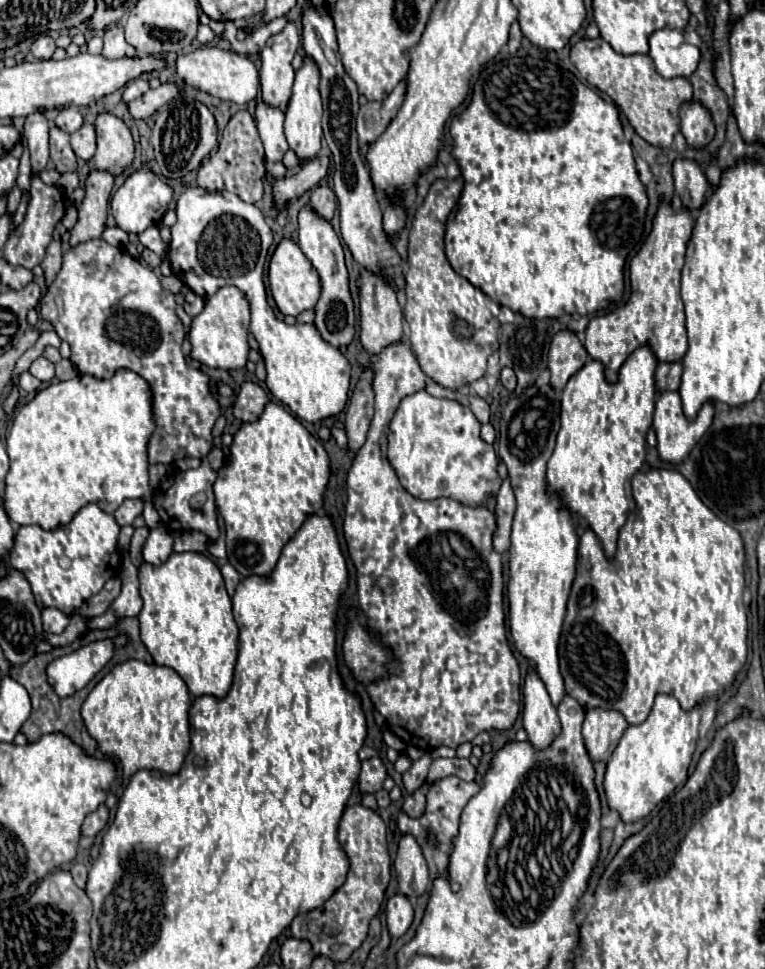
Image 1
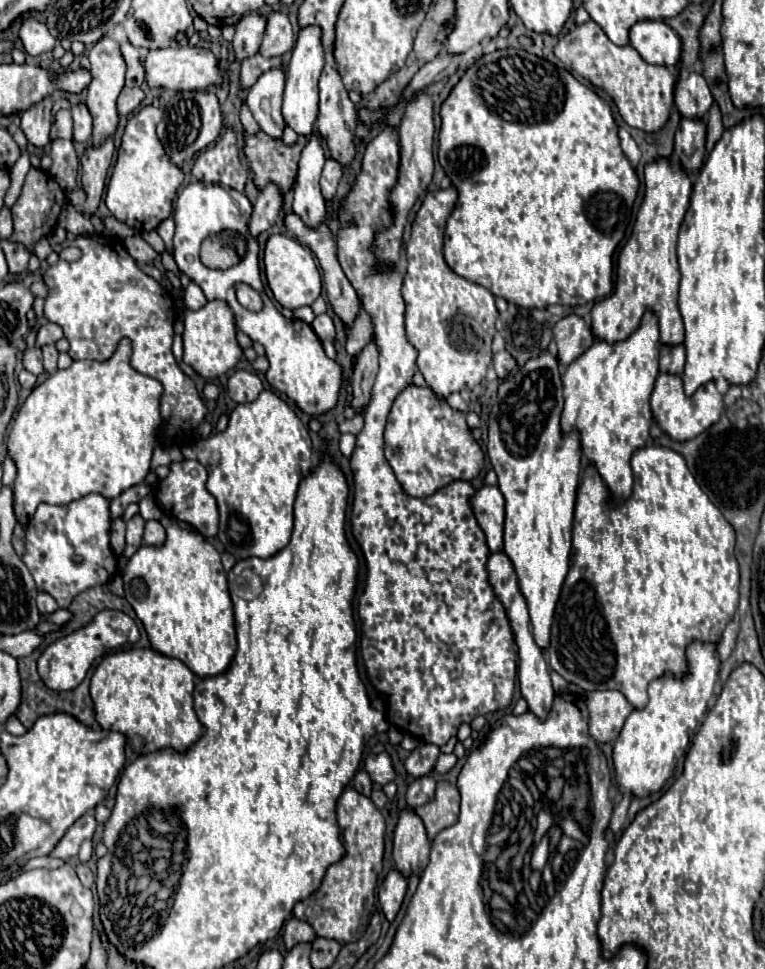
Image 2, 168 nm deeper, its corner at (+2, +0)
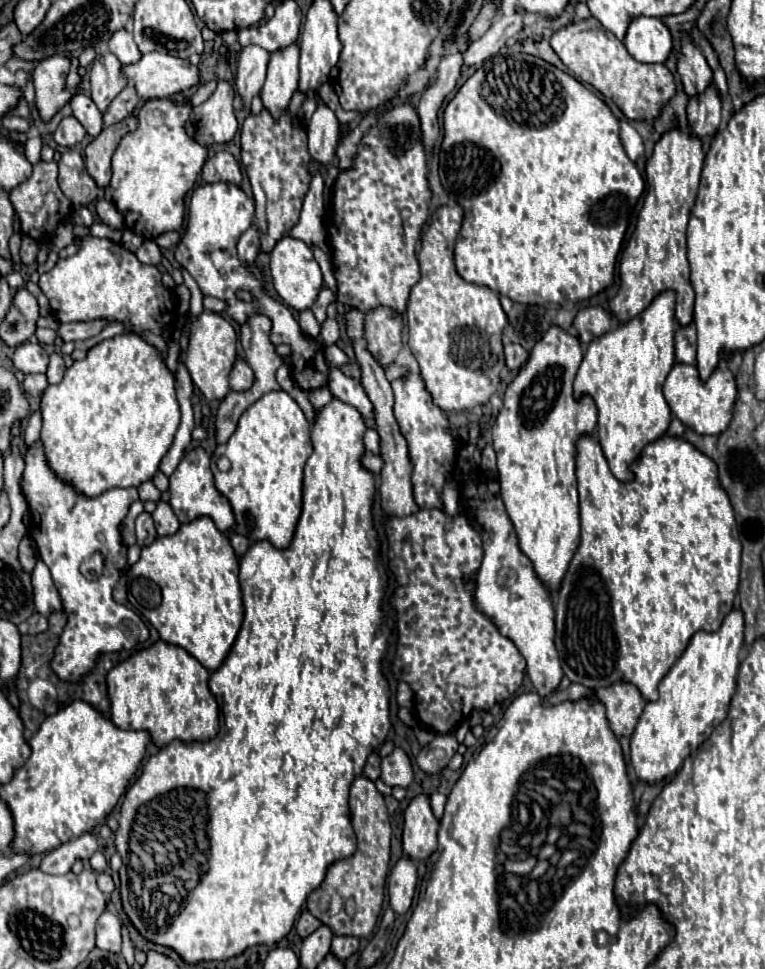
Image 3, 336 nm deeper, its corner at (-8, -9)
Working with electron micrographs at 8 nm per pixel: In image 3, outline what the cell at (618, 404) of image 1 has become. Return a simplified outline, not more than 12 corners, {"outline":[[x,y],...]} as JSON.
{"outline":[[674,291],[590,341],[574,395],[596,401],[610,471],[672,419]]}

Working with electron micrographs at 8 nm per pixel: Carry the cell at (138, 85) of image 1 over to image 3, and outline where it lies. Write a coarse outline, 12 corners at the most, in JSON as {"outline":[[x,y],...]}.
{"outline":[[128,29],[112,33],[108,49],[120,63],[142,57]]}

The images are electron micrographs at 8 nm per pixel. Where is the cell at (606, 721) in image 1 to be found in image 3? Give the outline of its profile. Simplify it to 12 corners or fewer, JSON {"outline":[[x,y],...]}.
{"outline":[[628,681],[596,697],[616,737],[632,735],[646,699]]}

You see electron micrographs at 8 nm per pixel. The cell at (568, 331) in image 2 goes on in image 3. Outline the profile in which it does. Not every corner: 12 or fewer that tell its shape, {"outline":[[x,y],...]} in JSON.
{"outline":[[584,307],[574,329],[584,345],[616,327],[602,307]]}

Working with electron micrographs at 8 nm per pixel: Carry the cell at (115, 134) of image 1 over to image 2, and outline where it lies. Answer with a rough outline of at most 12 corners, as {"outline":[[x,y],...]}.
{"outline":[[114,38],[90,50],[86,106],[94,118],[92,146],[118,128],[116,100],[126,64]]}

